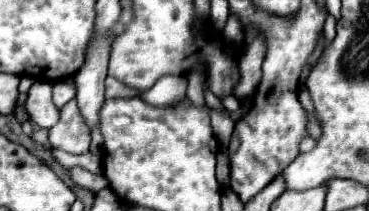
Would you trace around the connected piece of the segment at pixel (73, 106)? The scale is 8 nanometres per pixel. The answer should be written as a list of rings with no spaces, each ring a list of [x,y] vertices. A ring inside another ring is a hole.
[[[69,100],[61,108],[59,122],[49,130],[49,142],[53,148],[65,150],[69,154],[85,154],[89,150],[91,132],[75,100]]]

